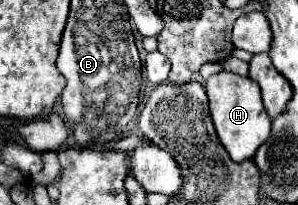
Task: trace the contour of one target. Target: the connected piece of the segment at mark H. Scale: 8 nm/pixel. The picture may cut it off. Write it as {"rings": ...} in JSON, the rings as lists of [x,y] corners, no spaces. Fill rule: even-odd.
{"rings":[[[222,70],[218,74],[212,74],[206,80],[206,96],[210,102],[210,114],[212,114],[218,138],[228,150],[230,158],[234,162],[252,158],[258,146],[268,142],[270,138],[270,118],[266,116],[266,110],[262,106],[258,84],[254,84],[254,80],[244,78],[240,74]]]}

